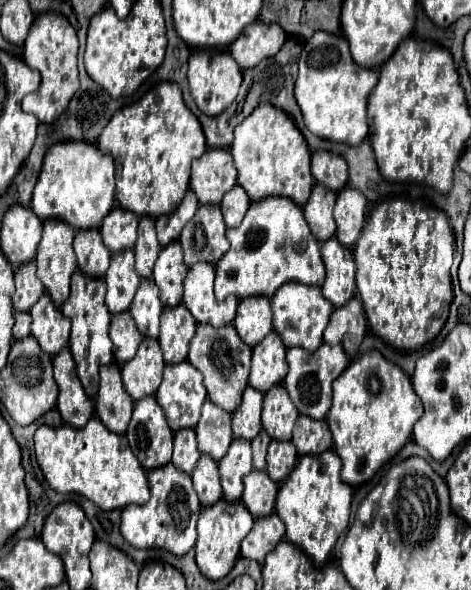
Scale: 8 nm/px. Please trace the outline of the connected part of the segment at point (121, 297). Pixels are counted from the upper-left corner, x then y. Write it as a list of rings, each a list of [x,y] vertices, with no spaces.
[[[124,250],[114,254],[104,280],[108,284],[108,294],[106,294],[108,310],[112,314],[126,312],[140,286],[140,276],[134,270],[134,250]]]

